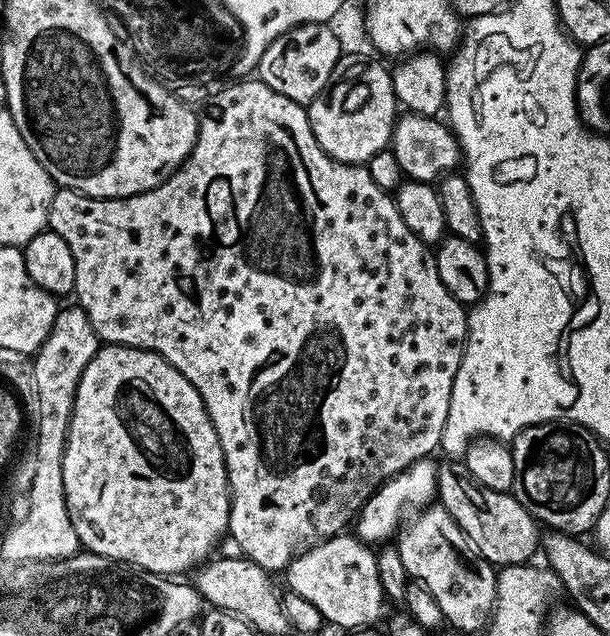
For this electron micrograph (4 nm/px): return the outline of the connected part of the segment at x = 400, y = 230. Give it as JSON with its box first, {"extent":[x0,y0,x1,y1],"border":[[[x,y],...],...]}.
{"extent":[47,77,468,573],"border":[[[243,77],[240,83],[231,83],[228,87],[223,87],[207,104],[203,107],[203,112],[198,112],[199,128],[195,144],[187,160],[181,164],[178,169],[171,174],[164,183],[157,185],[148,191],[142,191],[129,197],[120,199],[98,199],[82,195],[79,191],[74,191],[68,187],[59,187],[55,192],[53,201],[49,205],[47,214],[47,227],[65,245],[69,245],[69,253],[73,253],[73,273],[75,274],[75,289],[73,292],[74,302],[82,311],[87,314],[93,329],[99,334],[100,340],[107,345],[122,345],[124,347],[140,347],[142,351],[151,351],[155,355],[160,355],[173,369],[177,369],[197,389],[201,401],[211,418],[213,429],[221,441],[221,453],[227,466],[227,488],[231,490],[231,508],[229,509],[229,521],[227,530],[229,539],[232,539],[240,547],[242,554],[248,559],[252,559],[257,565],[261,565],[269,573],[286,572],[292,559],[301,551],[324,540],[331,539],[344,530],[347,522],[352,520],[362,511],[363,506],[367,504],[368,497],[374,493],[377,488],[392,479],[394,475],[399,475],[406,467],[411,467],[417,461],[434,456],[440,450],[443,441],[443,430],[445,421],[449,417],[449,401],[453,393],[453,381],[457,377],[457,369],[461,365],[463,356],[463,347],[467,343],[467,313],[468,308],[464,304],[458,303],[445,289],[441,282],[441,277],[437,273],[435,256],[432,248],[426,243],[422,243],[417,235],[409,230],[409,225],[401,221],[401,213],[397,213],[397,205],[394,198],[388,192],[383,191],[377,181],[367,171],[366,166],[356,165],[354,163],[342,163],[336,159],[330,159],[317,145],[317,137],[313,137],[313,129],[309,125],[307,108],[297,101],[289,101],[289,97],[284,97],[277,93],[277,89],[269,89],[257,77]]]}

